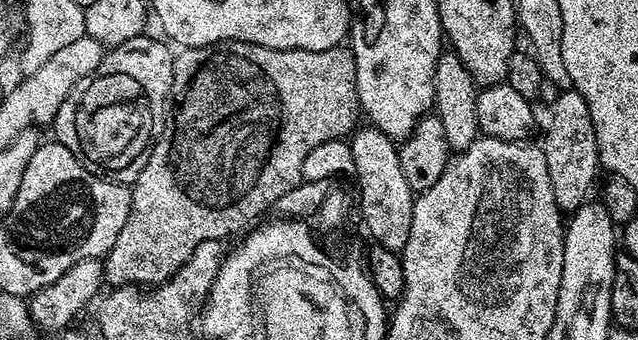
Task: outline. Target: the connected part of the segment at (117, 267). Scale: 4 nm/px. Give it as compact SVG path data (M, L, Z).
M220 41L218 45L197 45L176 52L169 112L165 118L163 133L149 155L149 163L145 163L141 175L137 175L137 179L133 182L129 219L125 219L125 227L121 227L121 235L117 235L117 243L113 243L113 247L105 255L103 276L106 284L111 287L161 285L174 273L179 272L180 267L191 259L193 251L201 247L201 243L223 241L233 236L234 233L242 234L248 226L262 218L259 216L270 205L272 208L278 203L281 195L285 195L285 191L293 191L293 187L303 184L305 159L309 151L313 151L313 147L321 147L321 143L346 138L356 128L355 120L360 120L360 117L361 110L357 99L357 71L350 48L336 47L325 51L305 51L304 49L274 49L264 45L254 45L248 41Z

